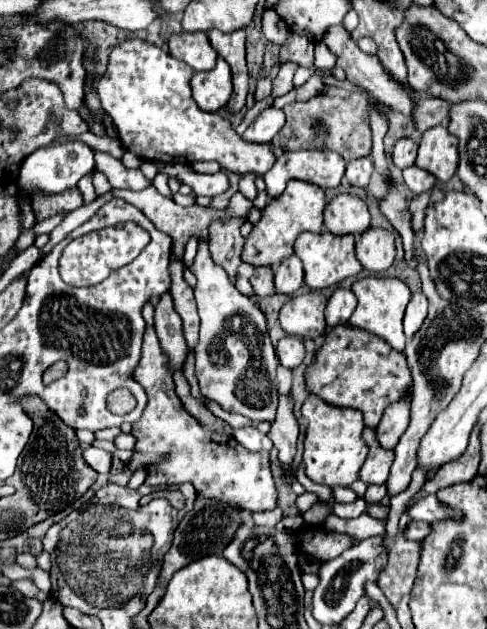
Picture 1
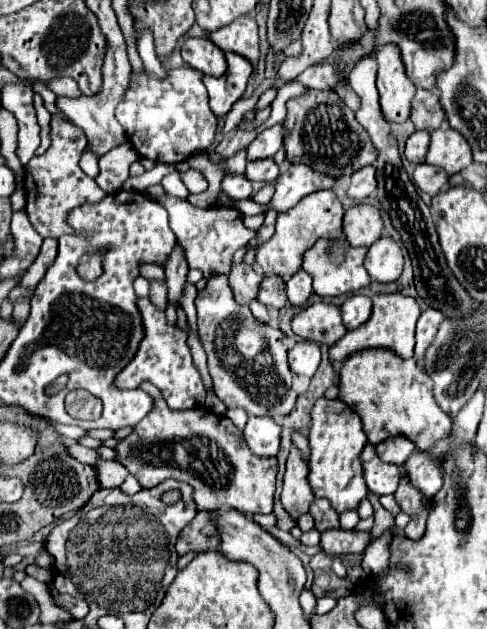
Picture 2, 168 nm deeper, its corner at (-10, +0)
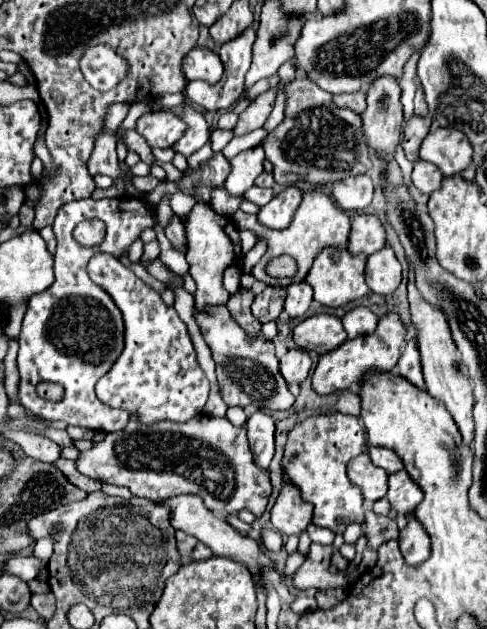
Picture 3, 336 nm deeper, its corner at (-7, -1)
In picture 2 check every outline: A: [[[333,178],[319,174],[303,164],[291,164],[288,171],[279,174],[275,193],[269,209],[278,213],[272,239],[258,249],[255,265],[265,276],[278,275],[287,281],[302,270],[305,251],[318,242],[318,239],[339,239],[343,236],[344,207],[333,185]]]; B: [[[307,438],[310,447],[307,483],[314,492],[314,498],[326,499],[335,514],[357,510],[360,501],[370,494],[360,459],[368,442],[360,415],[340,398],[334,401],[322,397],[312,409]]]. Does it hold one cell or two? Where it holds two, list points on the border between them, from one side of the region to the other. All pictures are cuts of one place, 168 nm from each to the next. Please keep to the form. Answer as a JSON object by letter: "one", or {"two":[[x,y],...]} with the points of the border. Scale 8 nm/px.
{"A":{"two":[[333,189],[327,188],[310,192],[288,210],[278,213]]},"B":"one"}

